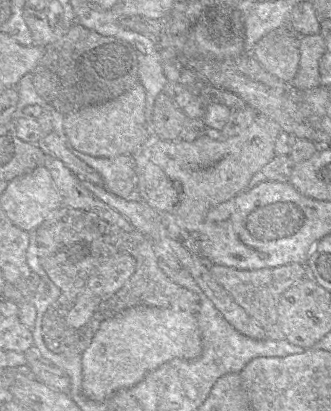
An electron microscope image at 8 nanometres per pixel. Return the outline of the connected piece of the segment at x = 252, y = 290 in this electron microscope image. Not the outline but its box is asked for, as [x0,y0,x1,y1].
[210,263,309,329]

